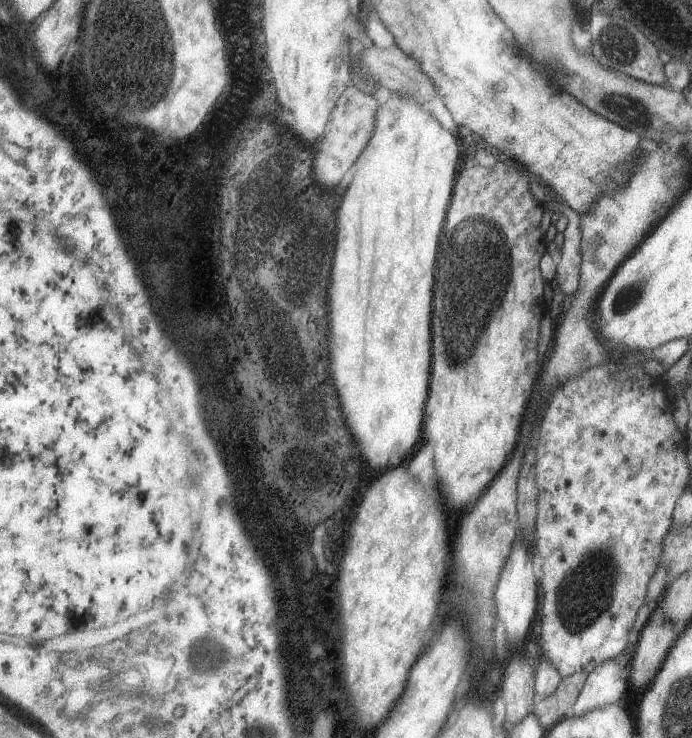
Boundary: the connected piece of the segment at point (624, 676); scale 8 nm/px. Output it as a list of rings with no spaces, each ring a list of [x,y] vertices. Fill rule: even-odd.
[[[607,660],[599,664],[587,676],[586,682],[576,699],[573,716],[588,714],[596,708],[614,704],[622,698],[628,688],[631,667]]]

